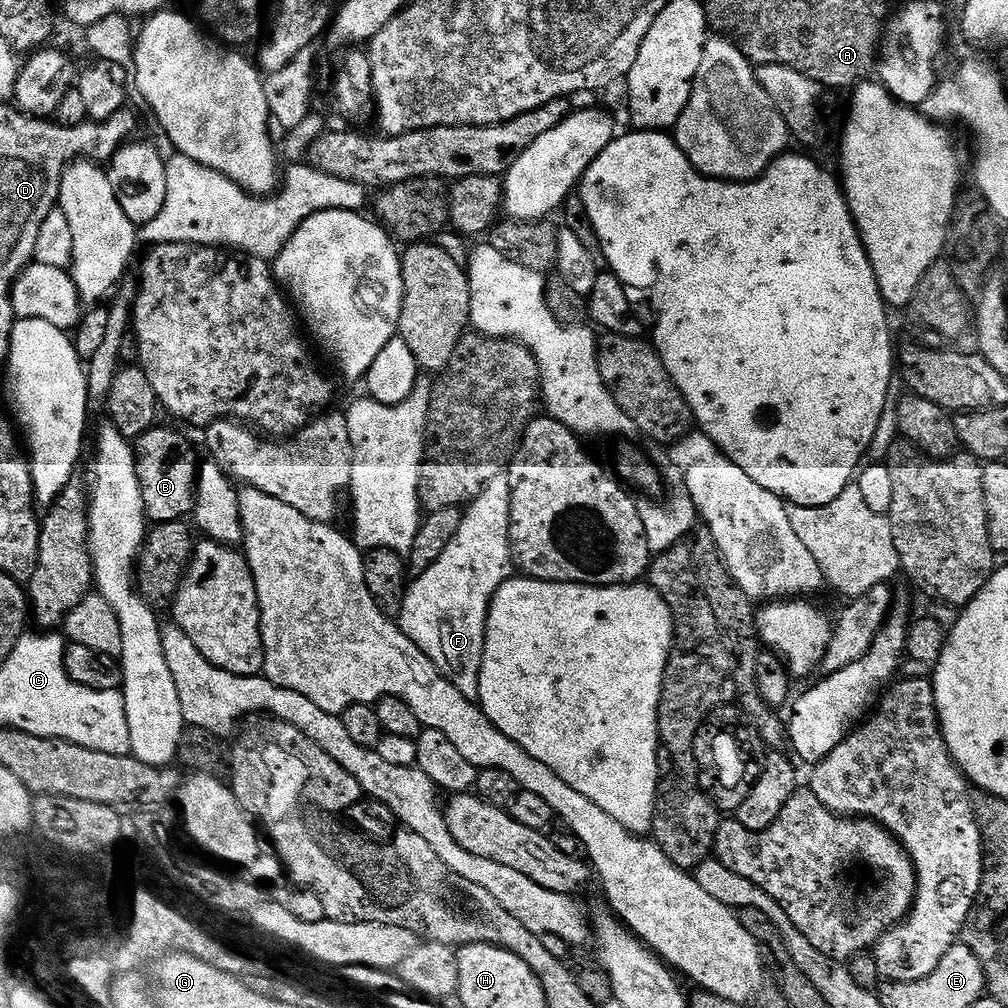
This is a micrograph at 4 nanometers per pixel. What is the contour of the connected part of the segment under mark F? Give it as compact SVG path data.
M501 474L489 482L482 494L478 494L471 504L463 509L458 526L458 534L450 538L442 558L434 562L425 572L419 573L409 583L404 594L404 605L398 617L400 629L412 639L414 646L434 662L434 666L452 685L466 694L466 698L479 701L480 671L486 642L486 622L488 607L492 605L494 594L509 579L513 571L512 543L510 542L510 482Z

